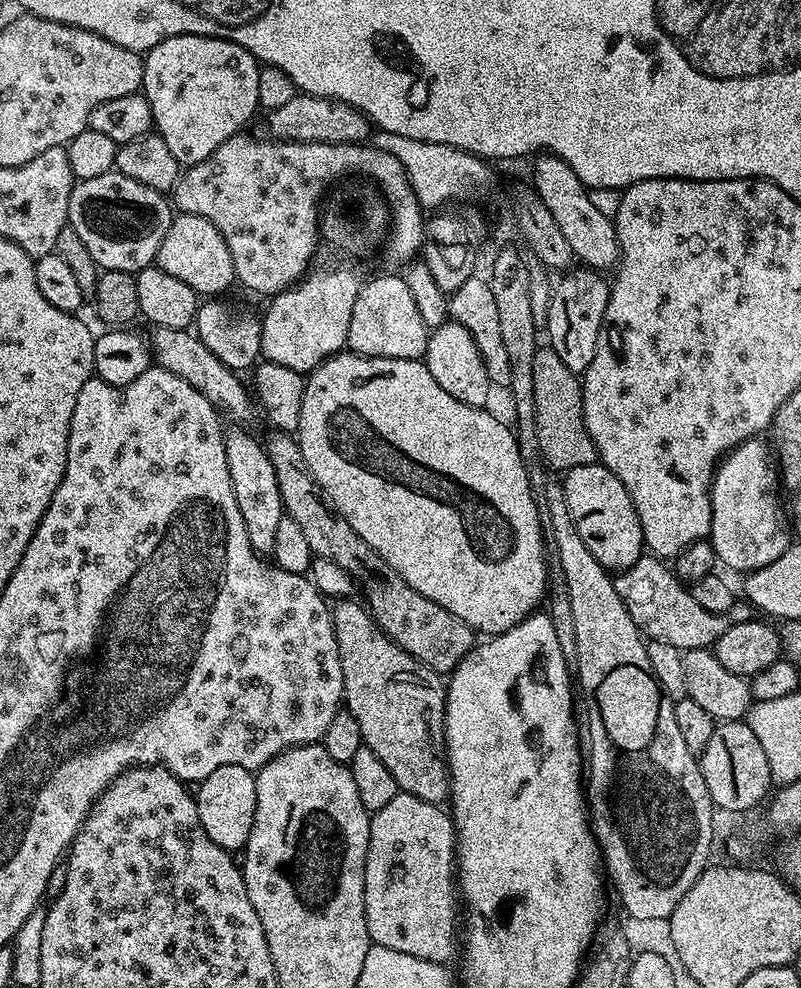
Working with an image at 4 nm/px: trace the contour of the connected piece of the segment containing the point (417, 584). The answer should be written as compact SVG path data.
M345 350L337 352L329 360L323 360L314 371L307 373L302 394L302 418L298 439L302 458L306 462L312 479L316 481L321 492L330 501L331 507L366 542L388 565L422 598L430 598L430 602L438 602L442 610L450 610L454 618L466 622L473 633L485 632L485 637L500 636L506 630L518 626L518 622L531 616L541 607L540 604L549 595L548 582L550 575L548 561L544 558L543 532L539 526L538 509L531 497L531 484L528 481L528 466L524 464L519 453L516 433L495 416L487 407L475 408L466 402L458 402L458 398L446 394L438 382L434 382L434 374L430 374L428 365L423 359L407 360L406 358L382 358L381 356L359 356L358 353Z

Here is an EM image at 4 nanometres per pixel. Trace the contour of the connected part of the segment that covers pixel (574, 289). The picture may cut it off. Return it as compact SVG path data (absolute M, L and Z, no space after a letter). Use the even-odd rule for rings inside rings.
M576 266L563 273L560 280L550 288L548 297L548 314L546 329L548 328L547 343L562 358L562 363L570 371L583 374L594 360L594 354L600 340L600 327L605 327L608 311L609 281L597 272L595 268Z

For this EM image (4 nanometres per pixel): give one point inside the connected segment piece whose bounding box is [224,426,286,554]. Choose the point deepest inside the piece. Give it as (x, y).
(255, 488)

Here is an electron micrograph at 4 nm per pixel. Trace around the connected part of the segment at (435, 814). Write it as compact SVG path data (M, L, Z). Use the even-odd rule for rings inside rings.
M397 791L396 796L390 798L386 806L382 806L382 810L371 813L371 818L364 871L364 901L366 930L372 942L390 950L398 950L401 954L414 954L414 958L426 958L435 964L447 965L448 959L458 952L456 828L451 815L441 805Z

